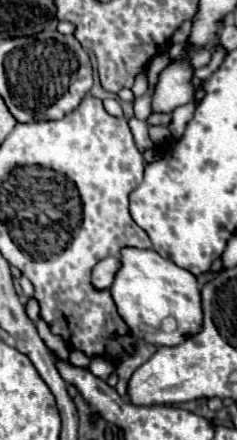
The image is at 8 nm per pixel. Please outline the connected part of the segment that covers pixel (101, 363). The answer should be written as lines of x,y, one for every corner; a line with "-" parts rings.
92,358
90,361
89,370
97,377
107,380
108,377
114,372
115,367
106,358

